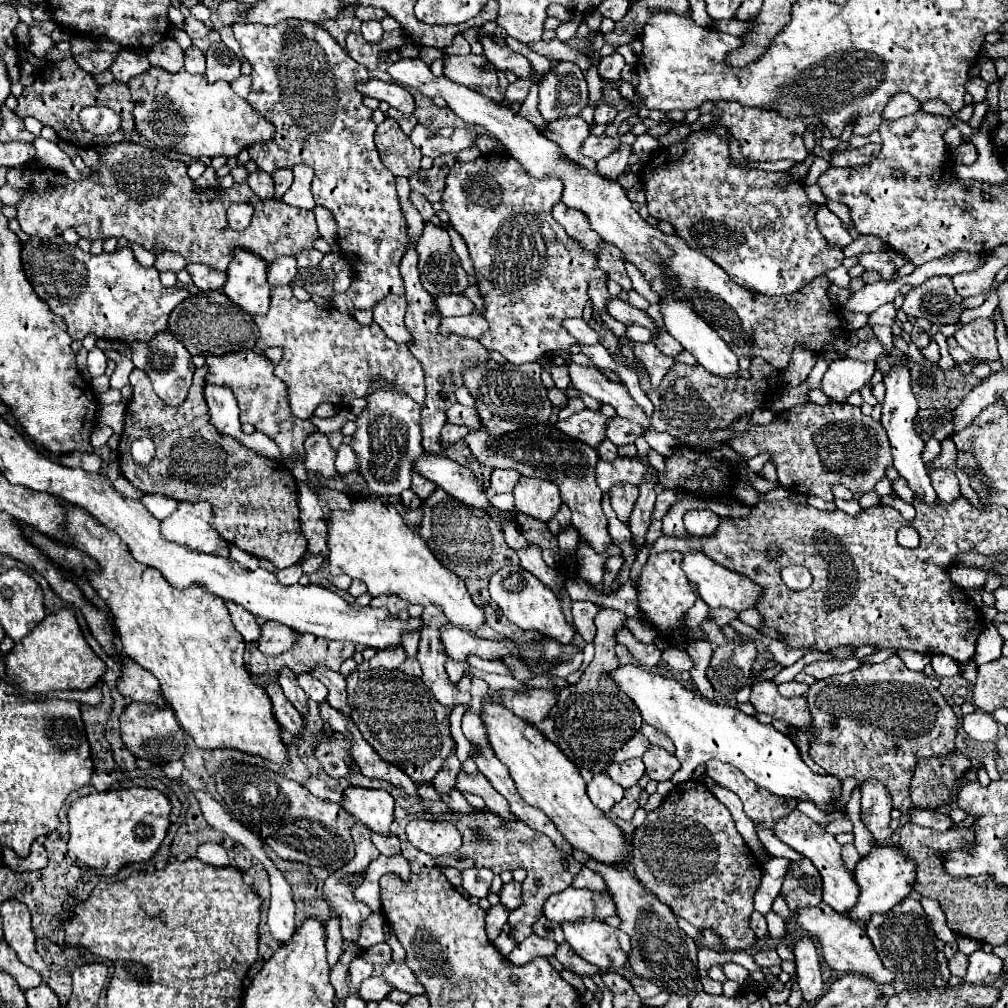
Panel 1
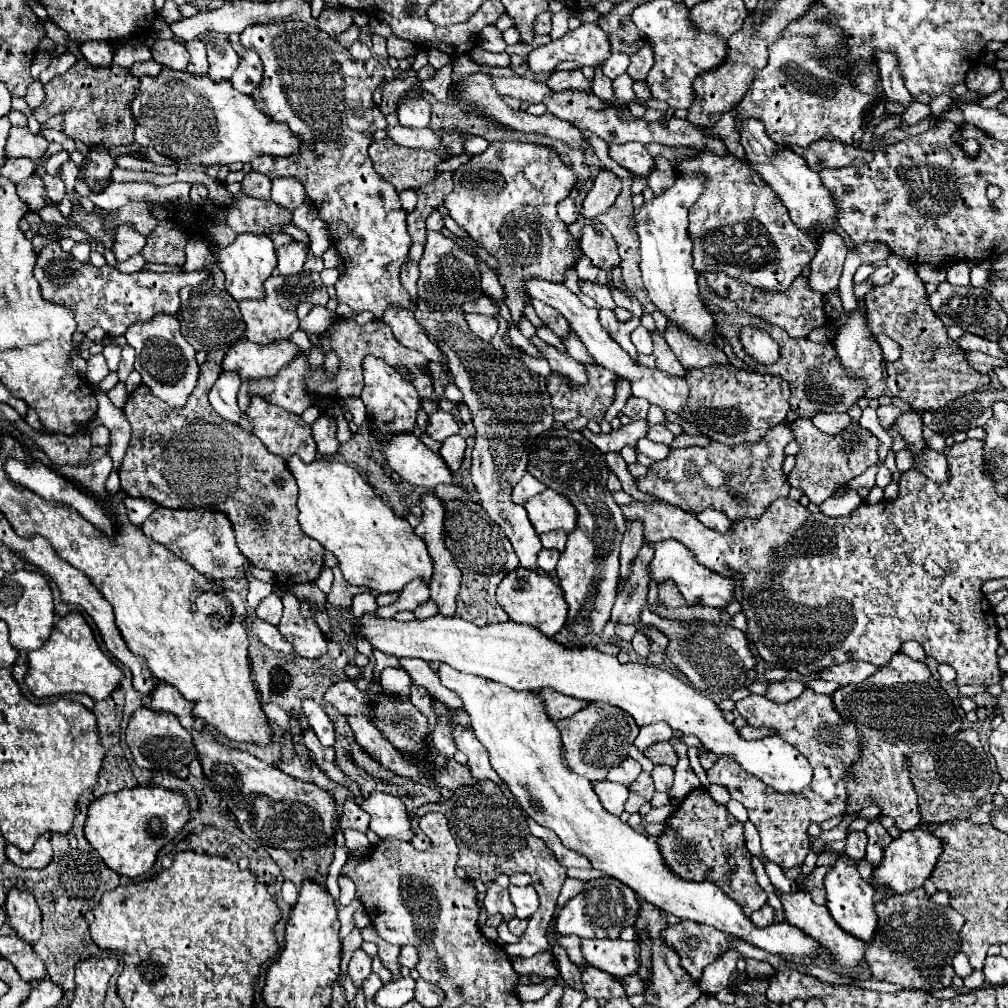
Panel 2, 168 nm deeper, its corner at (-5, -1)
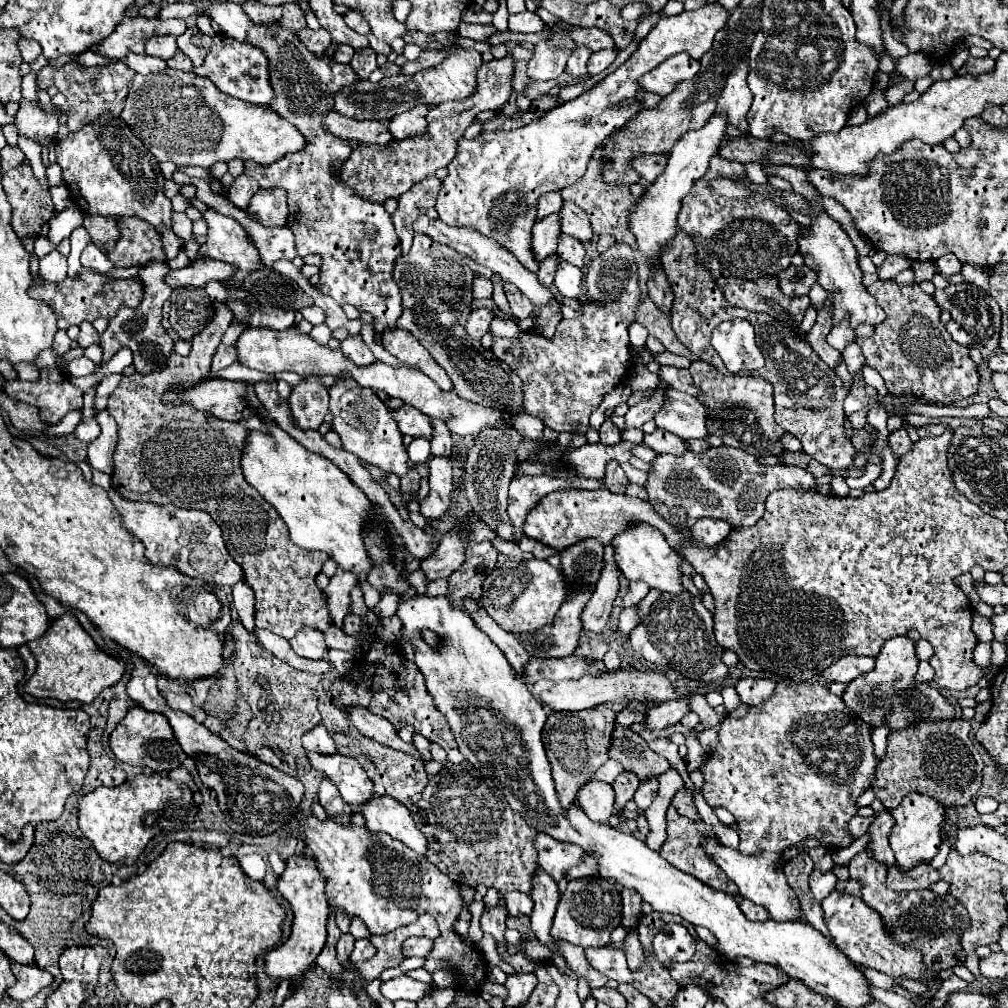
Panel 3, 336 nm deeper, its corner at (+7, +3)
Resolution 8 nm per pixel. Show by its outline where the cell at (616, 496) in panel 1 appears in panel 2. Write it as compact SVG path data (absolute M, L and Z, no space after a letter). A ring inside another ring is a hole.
M628 524L624 540L620 544L620 580L626 580L626 576L630 574L630 566L636 560L642 542L642 528L638 528L638 524Z

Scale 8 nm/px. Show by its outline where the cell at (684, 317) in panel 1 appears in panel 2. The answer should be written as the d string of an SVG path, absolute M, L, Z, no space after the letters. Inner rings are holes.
M702 172L682 174L662 194L644 200L636 212L636 232L640 236L642 280L650 300L682 330L706 344L714 344L714 336L710 336L710 324L714 320L710 320L710 314L702 308L702 300L698 300L698 272L692 268L692 238L688 234L688 210L704 192L704 180L706 176L702 176Z

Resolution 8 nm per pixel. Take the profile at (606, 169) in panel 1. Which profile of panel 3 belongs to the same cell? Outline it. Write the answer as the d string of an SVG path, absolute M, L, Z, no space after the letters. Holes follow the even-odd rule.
M560 212L550 214L542 220L536 220L534 230L532 230L532 252L536 260L544 260L546 256L554 254L560 242Z

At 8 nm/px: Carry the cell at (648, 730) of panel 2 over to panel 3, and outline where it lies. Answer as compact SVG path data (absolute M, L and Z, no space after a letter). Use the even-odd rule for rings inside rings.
M670 700L670 702L662 702L658 706L654 706L648 714L644 722L636 722L632 724L632 732L642 732L642 730L664 730L676 722L680 722L686 714L690 712L688 702L686 700Z

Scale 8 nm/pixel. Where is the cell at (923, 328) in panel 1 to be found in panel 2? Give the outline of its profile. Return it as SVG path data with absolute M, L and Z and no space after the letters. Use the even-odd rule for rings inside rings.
M890 254L888 266L894 270L894 280L886 286L872 288L864 298L868 302L870 330L874 334L888 334L902 348L896 362L886 362L886 384L892 396L904 400L912 410L938 410L950 400L962 394L984 390L990 384L990 376L976 372L968 360L966 350L962 350L946 332L946 326L928 304L928 294L924 282L918 278L914 266L900 256Z

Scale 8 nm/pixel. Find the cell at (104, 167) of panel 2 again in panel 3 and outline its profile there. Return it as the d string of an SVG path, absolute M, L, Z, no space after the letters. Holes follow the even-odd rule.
M102 116L102 120L96 120L78 132L70 132L64 142L56 144L56 156L72 200L86 214L138 216L156 226L156 230L162 234L168 260L178 256L184 240L180 240L170 228L172 204L162 190L164 176L160 172L160 162L120 118Z

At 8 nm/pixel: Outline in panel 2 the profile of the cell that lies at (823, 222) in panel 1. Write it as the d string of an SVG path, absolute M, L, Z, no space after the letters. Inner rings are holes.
M830 232L830 236L820 240L818 252L810 262L810 276L808 276L808 286L814 292L828 294L836 290L846 252L848 246L840 234L834 236L834 232Z

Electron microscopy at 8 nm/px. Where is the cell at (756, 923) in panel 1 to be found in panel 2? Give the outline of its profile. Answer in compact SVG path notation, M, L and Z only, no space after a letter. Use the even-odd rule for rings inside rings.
M764 904L764 908L760 908L758 912L754 912L750 916L750 920L756 926L770 926L774 922L774 908L770 908L770 904Z

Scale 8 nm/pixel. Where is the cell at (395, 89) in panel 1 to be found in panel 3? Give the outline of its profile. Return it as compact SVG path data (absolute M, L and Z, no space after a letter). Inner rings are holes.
M418 106L418 108L412 108L412 110L404 112L404 114L398 114L398 116L390 118L388 130L394 136L394 140L424 134L426 132L426 108Z

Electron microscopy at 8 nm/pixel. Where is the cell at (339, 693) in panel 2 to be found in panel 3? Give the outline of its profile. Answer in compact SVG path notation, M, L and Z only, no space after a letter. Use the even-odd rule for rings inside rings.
M342 708L342 712L346 714L346 718L356 726L356 730L358 730L362 736L366 736L366 738L370 738L370 740L374 740L374 742L378 742L378 744L382 744L382 746L388 746L388 748L392 748L392 750L410 752L410 756L418 756L418 758L422 760L422 756L420 756L420 752L416 750L416 746L414 746L414 744L408 744L408 742L402 742L402 738L394 732L394 724L390 724L388 720L382 720L382 716L374 716L368 708L366 708L366 710L364 710L364 708Z

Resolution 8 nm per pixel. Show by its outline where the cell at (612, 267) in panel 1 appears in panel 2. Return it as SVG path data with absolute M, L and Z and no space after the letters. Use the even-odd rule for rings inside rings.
M594 222L582 228L580 250L602 270L610 272L618 264L618 250L614 238L602 222Z

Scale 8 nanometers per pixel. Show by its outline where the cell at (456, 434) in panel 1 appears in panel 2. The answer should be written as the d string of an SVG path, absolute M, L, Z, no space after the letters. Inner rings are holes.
M450 436L442 442L442 450L440 450L440 456L444 458L446 466L450 468L452 474L458 472L460 464L462 464L462 458L464 458L464 448L466 448L466 440L462 436Z

